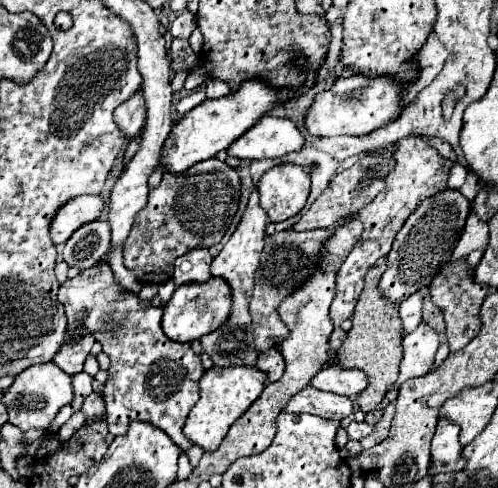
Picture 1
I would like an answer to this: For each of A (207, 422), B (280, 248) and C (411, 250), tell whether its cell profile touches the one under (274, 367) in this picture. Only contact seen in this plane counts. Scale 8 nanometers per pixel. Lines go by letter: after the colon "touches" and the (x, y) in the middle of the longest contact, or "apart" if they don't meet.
A: touches (263, 371)
B: touches (266, 349)
C: apart

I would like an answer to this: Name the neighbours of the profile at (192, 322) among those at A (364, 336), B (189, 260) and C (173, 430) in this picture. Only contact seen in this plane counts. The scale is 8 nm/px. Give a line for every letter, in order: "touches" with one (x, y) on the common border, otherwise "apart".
A: apart
B: touches (194, 282)
C: touches (166, 335)

